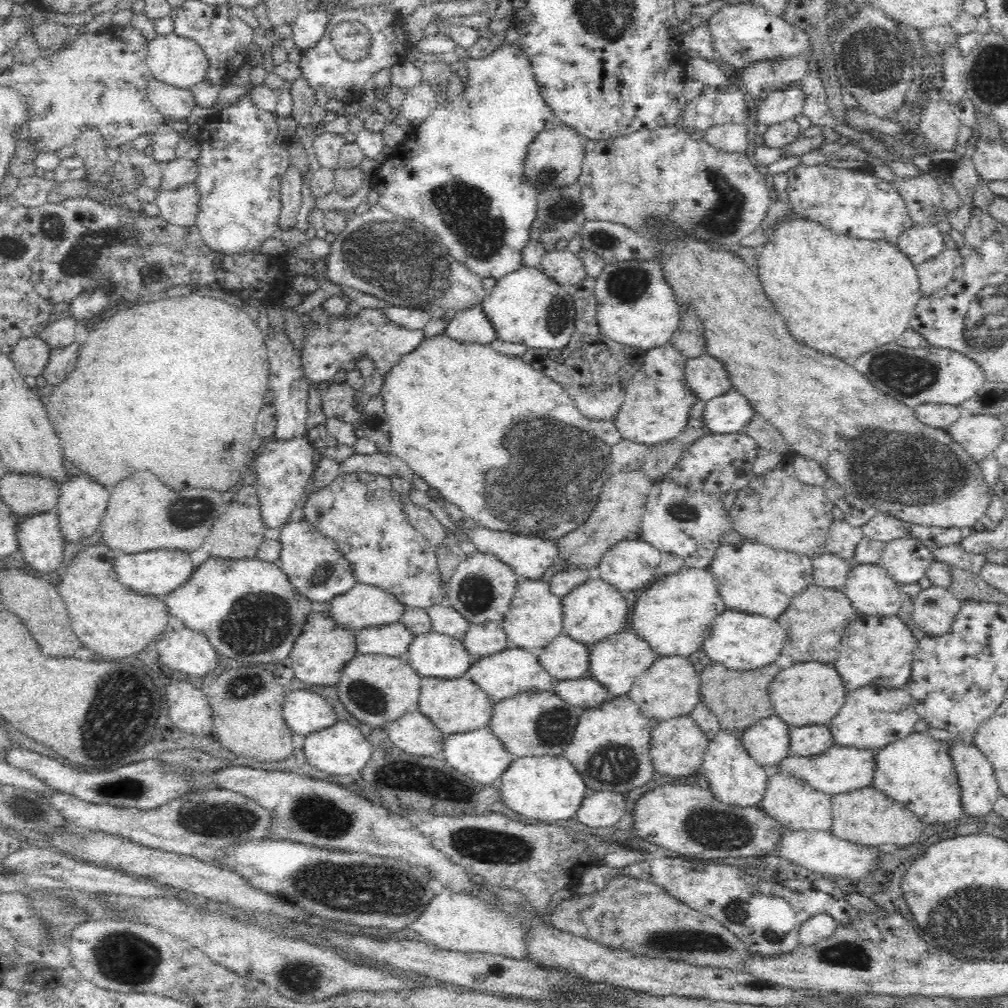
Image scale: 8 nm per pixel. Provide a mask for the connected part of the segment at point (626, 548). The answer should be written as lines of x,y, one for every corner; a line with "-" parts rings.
640,538
624,539
601,559
597,576
614,588
630,593
655,579
661,554

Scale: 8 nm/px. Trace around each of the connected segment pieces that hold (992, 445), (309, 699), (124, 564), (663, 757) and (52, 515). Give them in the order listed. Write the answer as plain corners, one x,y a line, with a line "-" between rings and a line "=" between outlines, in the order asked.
963,413
946,431
979,462
1002,444
1006,423
1003,417
=
298,685
294,690
286,694
283,706
283,717
292,732
308,735
336,724
336,712
328,698
=
164,548
137,554
121,554
115,561
114,569
116,569
120,581
130,589
161,597
172,592
172,590
176,590
176,588
180,588
184,582
188,582
192,578
192,572
196,567
190,558
190,554
190,552
181,552
178,549
168,550
=
691,715
677,716
654,723
650,756
656,773
665,776
692,776
700,774
709,738
=
57,508
20,519
19,550
24,555
24,566
32,568
32,574
54,572
62,564
67,540
60,520

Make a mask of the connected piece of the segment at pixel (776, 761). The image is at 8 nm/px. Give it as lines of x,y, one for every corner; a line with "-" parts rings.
772,715
741,732
742,744
757,764
778,767
789,756
792,726

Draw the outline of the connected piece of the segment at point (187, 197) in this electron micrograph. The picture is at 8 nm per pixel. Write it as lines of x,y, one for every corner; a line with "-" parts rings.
192,183
176,189
160,189
153,201
166,222
176,226
191,227
196,224
200,199
198,187

